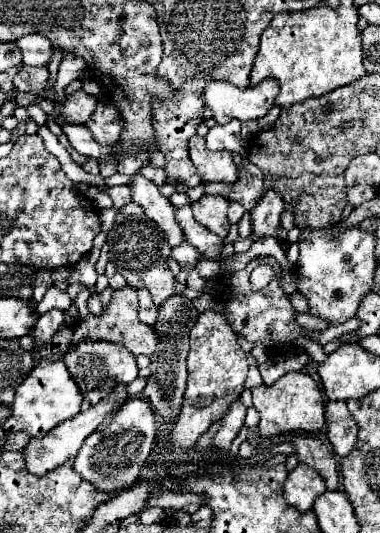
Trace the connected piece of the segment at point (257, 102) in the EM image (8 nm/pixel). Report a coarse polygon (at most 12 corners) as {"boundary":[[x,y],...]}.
{"boundary":[[271,77],[247,89],[211,81],[203,99],[217,123],[265,117],[279,83]]}

